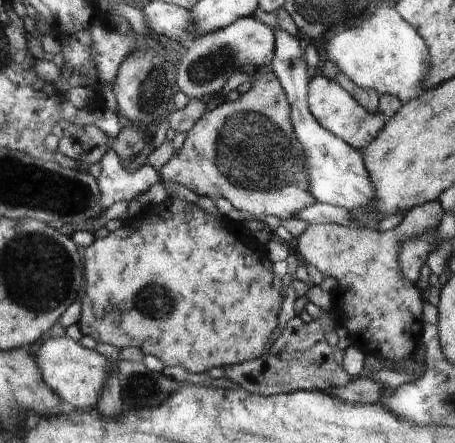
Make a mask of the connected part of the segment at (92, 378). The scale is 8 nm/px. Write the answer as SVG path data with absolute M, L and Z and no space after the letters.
M68 336L46 339L36 353L39 358L40 374L48 386L54 386L56 394L68 402L74 410L88 410L96 405L103 390L104 382L110 378L112 361L95 349L87 349Z

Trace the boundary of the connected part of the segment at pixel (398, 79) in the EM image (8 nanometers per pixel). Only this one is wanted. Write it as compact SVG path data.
M382 4L358 26L354 28L345 27L338 29L331 34L326 34L325 52L328 54L327 60L332 60L340 70L356 83L356 86L363 87L364 90L374 89L379 94L389 94L396 96L402 104L414 100L422 93L422 82L428 76L430 64L432 64L431 54L427 43L420 36L419 32L399 14L393 4Z

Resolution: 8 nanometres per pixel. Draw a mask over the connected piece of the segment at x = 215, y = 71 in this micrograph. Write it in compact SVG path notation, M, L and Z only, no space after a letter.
M255 16L239 18L226 29L206 33L187 45L184 58L178 61L180 90L188 98L206 99L222 90L230 74L244 66L270 64L274 56L274 32Z

